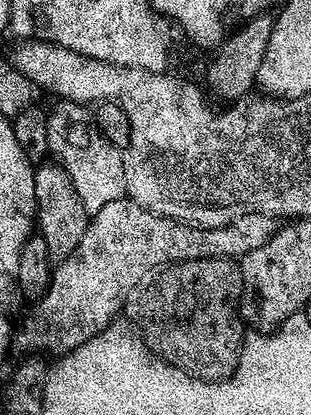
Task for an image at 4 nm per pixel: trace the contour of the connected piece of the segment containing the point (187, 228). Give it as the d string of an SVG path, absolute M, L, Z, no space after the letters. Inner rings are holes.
M128 199L107 203L92 216L79 247L54 268L49 289L30 308L33 310L25 321L25 337L37 349L50 349L56 355L72 353L118 320L117 312L137 288L146 284L148 273L210 257L240 259L273 237L279 229L273 221L267 213L245 213L229 225L203 229L161 217Z

